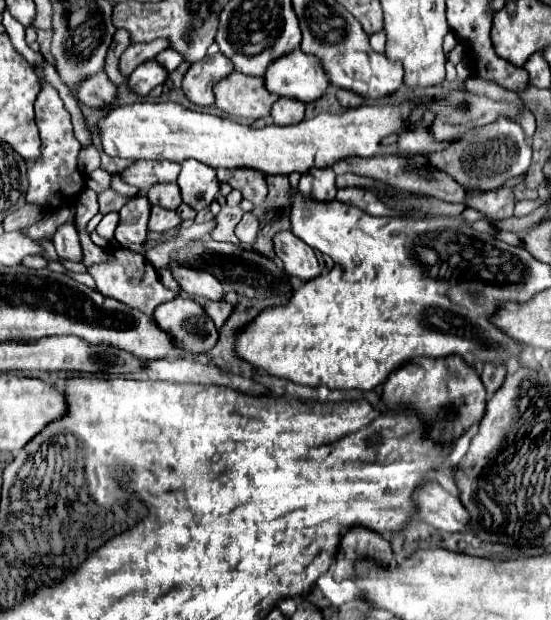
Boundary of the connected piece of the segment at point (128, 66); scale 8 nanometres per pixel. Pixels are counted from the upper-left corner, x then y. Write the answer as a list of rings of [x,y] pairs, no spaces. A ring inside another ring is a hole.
[[[155,39],[155,43],[137,43],[137,45],[129,45],[125,49],[125,53],[121,55],[119,61],[119,71],[123,73],[123,77],[129,77],[141,63],[153,59],[159,51],[163,51],[167,47],[167,43],[163,43],[163,39]]]

